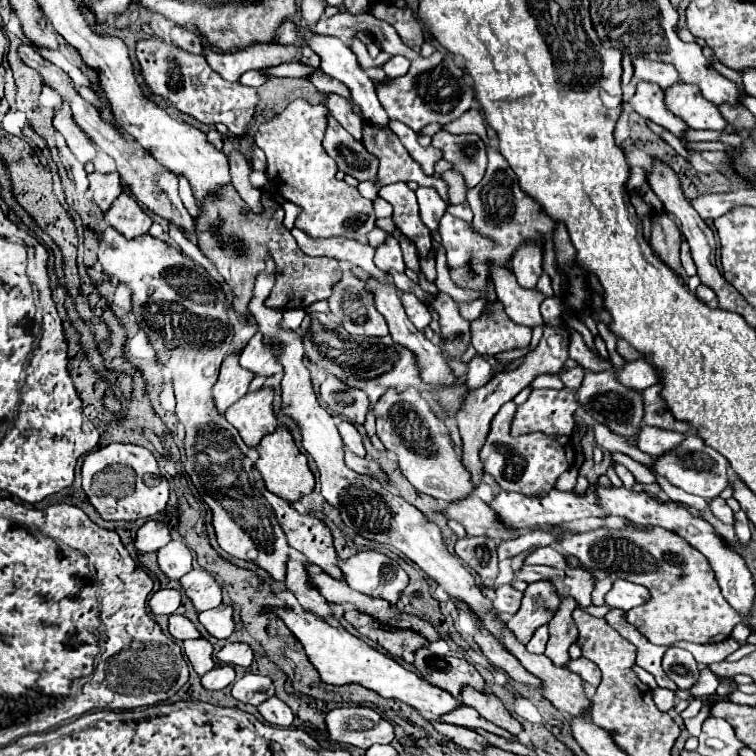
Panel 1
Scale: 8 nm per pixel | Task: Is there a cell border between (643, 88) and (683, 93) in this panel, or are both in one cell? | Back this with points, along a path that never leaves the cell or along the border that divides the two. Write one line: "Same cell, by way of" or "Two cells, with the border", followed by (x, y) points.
Two cells, with the border (663, 89), (665, 106), (671, 112), (673, 112), (675, 116), (678, 116), (679, 118), (681, 118), (681, 120), (684, 120), (689, 125), (689, 129)

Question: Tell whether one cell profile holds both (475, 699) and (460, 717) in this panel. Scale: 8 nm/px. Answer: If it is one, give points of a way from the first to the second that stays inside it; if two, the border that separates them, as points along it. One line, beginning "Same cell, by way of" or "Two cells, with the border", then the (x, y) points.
Two cells, with the border (462, 705), (474, 708), (481, 718), (485, 718), (486, 721), (492, 722), (494, 725), (507, 730), (509, 734), (517, 737)

